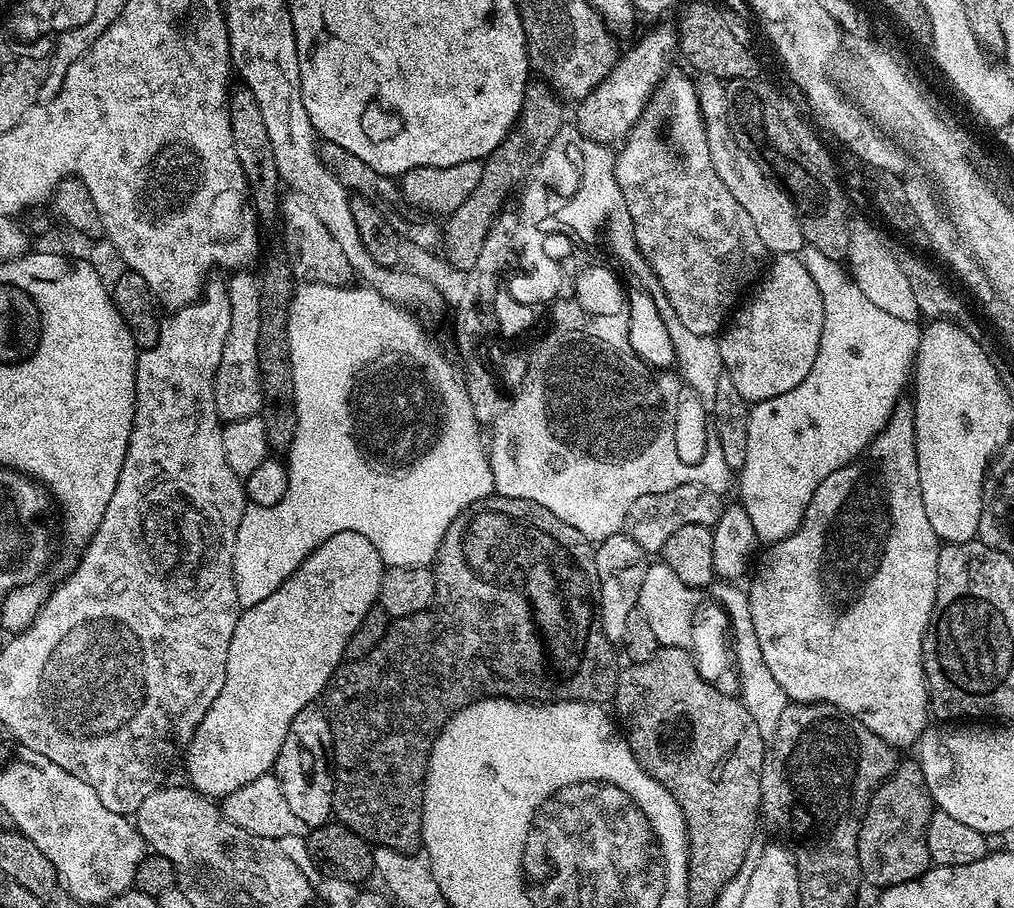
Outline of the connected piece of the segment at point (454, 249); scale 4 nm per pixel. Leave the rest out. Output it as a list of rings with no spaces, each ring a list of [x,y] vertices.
[[[539,78],[529,79],[522,94],[522,106],[508,137],[497,146],[483,161],[482,179],[478,187],[443,221],[444,241],[448,248],[448,260],[456,268],[472,270],[482,251],[483,242],[489,234],[492,224],[505,207],[508,195],[525,183],[532,168],[540,158],[542,149],[550,145],[551,139],[566,125],[564,104],[558,93]]]

